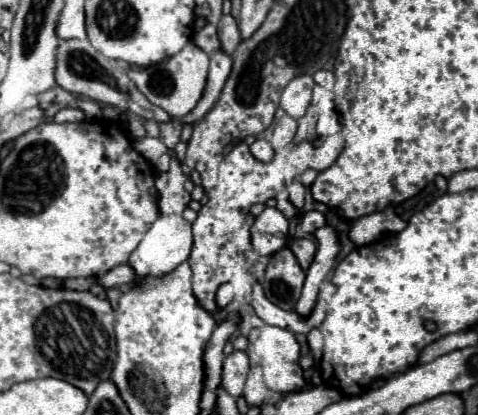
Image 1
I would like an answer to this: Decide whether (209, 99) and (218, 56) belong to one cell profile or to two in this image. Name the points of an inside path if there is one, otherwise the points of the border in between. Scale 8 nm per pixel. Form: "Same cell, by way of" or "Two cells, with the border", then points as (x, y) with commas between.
Same cell, by way of (225, 70)

